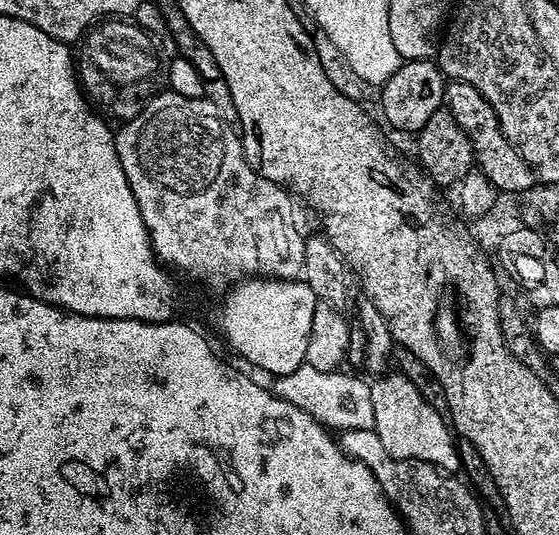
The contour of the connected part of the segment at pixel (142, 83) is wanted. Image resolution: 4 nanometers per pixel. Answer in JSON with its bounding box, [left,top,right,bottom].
[75,19,159,120]

